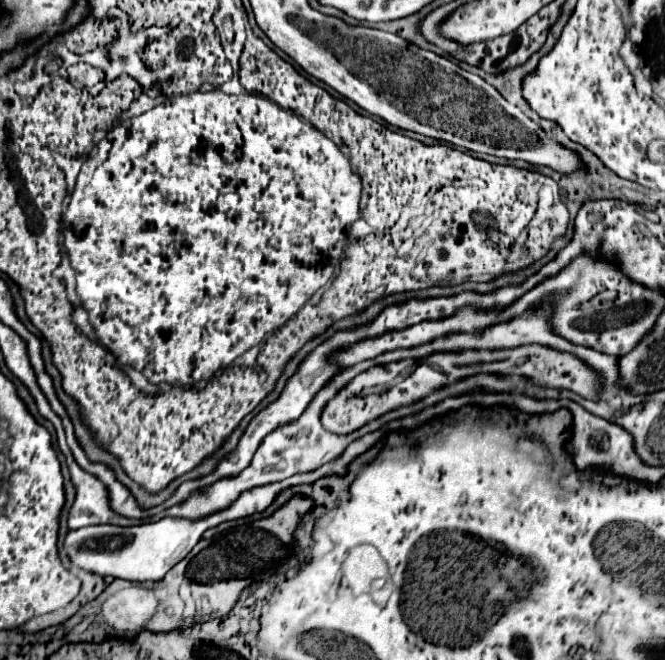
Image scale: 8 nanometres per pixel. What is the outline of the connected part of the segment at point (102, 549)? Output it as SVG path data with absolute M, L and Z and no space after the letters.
M337 456L335 460L327 462L325 466L317 468L317 470L295 474L295 476L285 478L281 482L257 486L253 490L245 490L229 508L213 512L203 518L185 520L185 518L167 516L159 522L149 522L149 524L139 524L139 526L97 524L97 526L85 526L81 530L71 530L69 536L65 538L65 552L69 554L73 566L87 568L87 570L97 572L101 576L125 578L125 580L133 580L133 582L159 582L169 572L169 568L173 568L179 560L183 560L193 550L193 546L201 540L205 530L209 530L221 522L227 522L227 520L243 518L243 516L255 514L255 512L263 512L283 488L303 484L303 482L311 484L323 476L329 476L329 474L341 474L341 456Z

